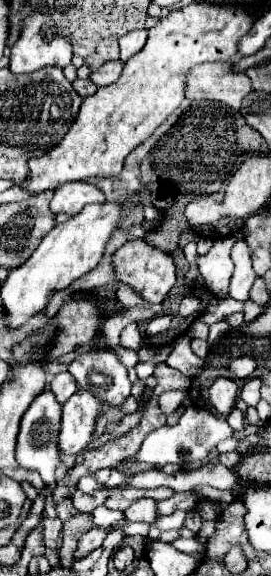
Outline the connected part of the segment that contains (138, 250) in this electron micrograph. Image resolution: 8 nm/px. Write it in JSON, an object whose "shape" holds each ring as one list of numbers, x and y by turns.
{"shape":[[143,239,129,241,123,247,119,247,119,251,115,251,115,255,113,255,113,271,115,271,117,281,121,281,121,283,133,287,135,291,139,291,145,297,145,301,149,301,151,305,163,303,165,295,175,285,173,257,169,253,157,249,157,247,151,247]]}

